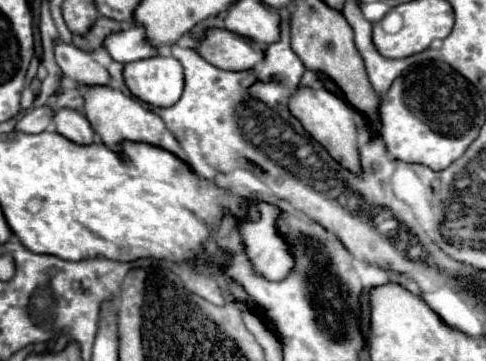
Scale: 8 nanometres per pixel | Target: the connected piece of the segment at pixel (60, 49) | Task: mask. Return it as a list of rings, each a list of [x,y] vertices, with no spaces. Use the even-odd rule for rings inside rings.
[[[55,39],[55,61],[61,67],[63,75],[71,79],[77,85],[107,85],[109,73],[105,67],[101,67],[91,53],[75,47],[73,43],[65,43],[61,39]]]

